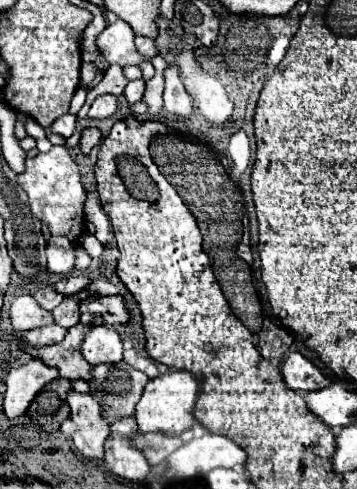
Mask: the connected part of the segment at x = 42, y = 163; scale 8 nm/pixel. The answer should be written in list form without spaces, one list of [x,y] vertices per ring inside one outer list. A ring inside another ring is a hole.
[[[63,145],[51,147],[51,151],[27,159],[25,165],[27,165],[25,173],[19,175],[19,187],[23,187],[23,191],[29,195],[29,205],[35,217],[49,225],[51,235],[67,235],[71,241],[79,239],[85,229],[83,203],[87,193],[81,185],[79,167],[71,159],[69,151]]]

